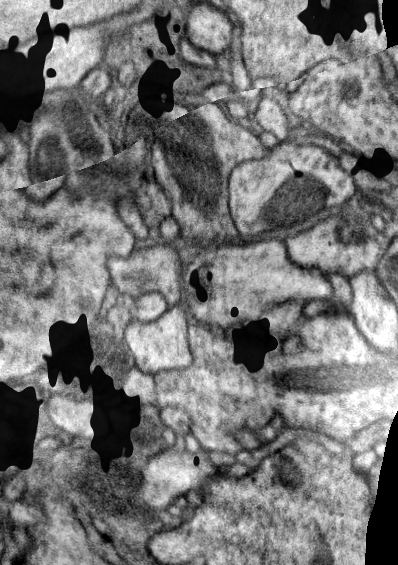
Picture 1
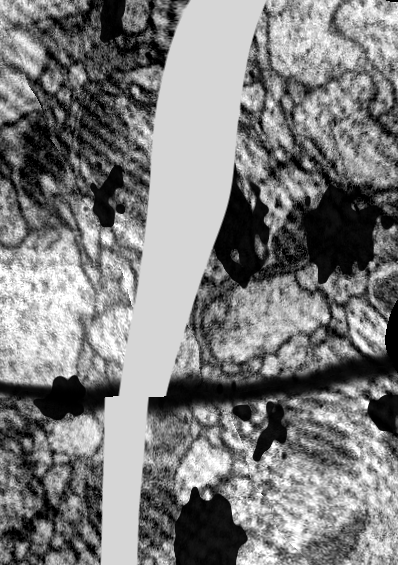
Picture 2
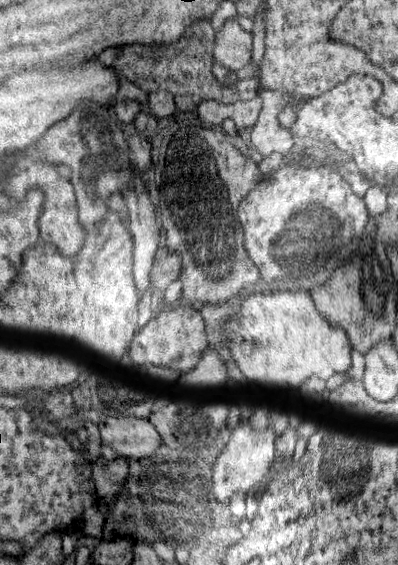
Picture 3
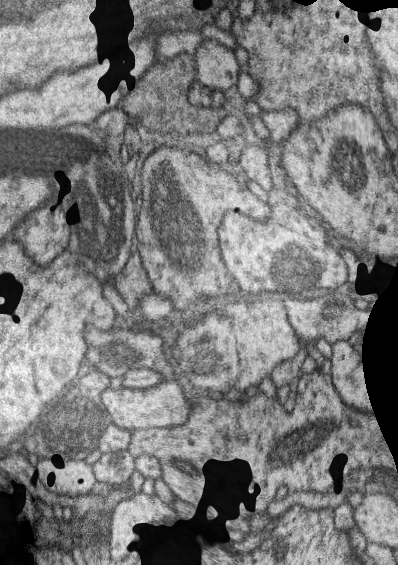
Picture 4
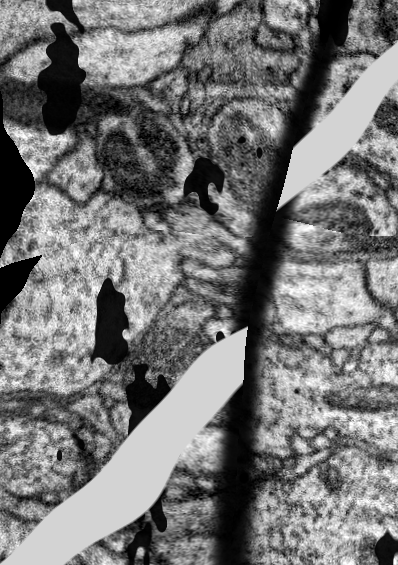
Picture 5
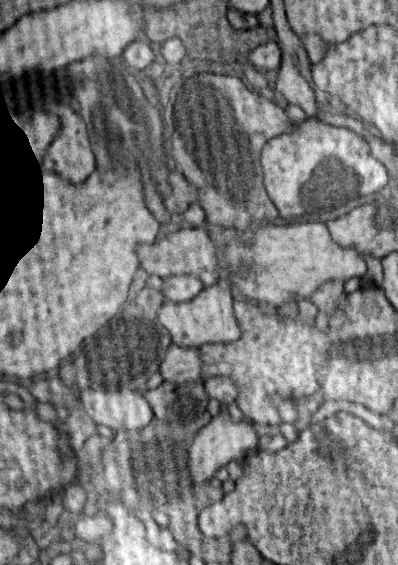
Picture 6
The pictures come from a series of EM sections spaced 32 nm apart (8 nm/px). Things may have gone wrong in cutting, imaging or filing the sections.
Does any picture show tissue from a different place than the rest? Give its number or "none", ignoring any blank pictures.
none

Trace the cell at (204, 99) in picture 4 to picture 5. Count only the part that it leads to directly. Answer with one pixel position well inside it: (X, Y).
(267, 38)

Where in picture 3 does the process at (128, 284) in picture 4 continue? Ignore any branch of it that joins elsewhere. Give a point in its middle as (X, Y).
(163, 270)

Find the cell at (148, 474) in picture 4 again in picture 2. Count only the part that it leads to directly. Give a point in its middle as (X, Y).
(205, 414)

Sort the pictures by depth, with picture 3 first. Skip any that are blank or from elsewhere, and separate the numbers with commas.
3, 2, 6, 1, 5, 4

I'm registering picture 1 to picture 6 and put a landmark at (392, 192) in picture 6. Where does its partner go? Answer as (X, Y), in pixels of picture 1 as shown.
(360, 202)

